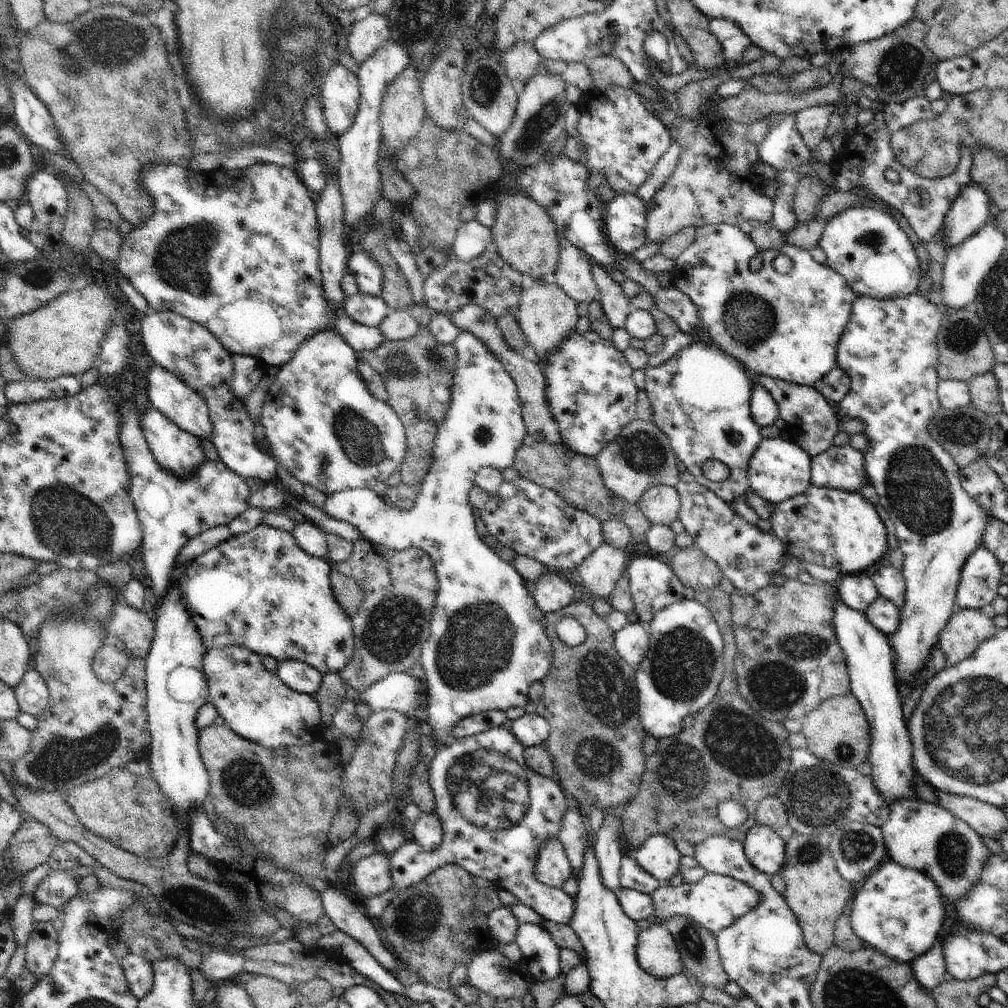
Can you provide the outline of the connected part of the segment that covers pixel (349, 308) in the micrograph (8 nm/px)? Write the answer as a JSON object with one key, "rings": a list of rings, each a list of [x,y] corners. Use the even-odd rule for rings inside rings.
{"rings":[[[360,291],[347,297],[344,303],[344,314],[348,314],[350,320],[369,327],[379,327],[388,311],[381,296],[364,296]]]}

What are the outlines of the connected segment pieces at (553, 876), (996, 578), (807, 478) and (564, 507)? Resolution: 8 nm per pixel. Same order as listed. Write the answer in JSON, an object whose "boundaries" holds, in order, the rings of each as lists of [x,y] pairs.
{"boundaries":[[[[558,836],[550,838],[538,852],[536,866],[534,866],[534,876],[538,882],[542,882],[550,888],[566,884],[572,878],[572,864],[566,856],[566,850]]],[[[979,546],[968,556],[956,588],[956,609],[978,610],[998,596],[1001,585],[1002,564],[992,552]]],[[[762,439],[748,462],[749,491],[774,505],[802,494],[811,485],[812,459],[794,441]]],[[[522,477],[518,480],[504,481],[496,494],[489,496],[484,508],[480,510],[480,515],[488,533],[501,545],[512,548],[518,555],[536,559],[554,569],[575,571],[577,566],[605,541],[602,523],[592,514],[568,504],[556,491]]]]}

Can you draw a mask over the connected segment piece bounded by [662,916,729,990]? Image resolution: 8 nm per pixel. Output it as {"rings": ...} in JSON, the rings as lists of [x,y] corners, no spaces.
{"rings":[[[672,916],[662,925],[672,934],[686,972],[694,975],[703,986],[714,986],[714,988],[723,990],[724,986],[728,984],[729,976],[722,966],[716,936],[710,930],[706,930],[704,926],[696,924],[690,918],[682,918],[682,916]]]}

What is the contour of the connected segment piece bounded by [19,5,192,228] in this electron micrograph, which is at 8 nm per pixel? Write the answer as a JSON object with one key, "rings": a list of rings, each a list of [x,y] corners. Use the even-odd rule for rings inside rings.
{"rings":[[[91,6],[84,14],[81,14],[68,24],[59,22],[50,22],[48,20],[41,22],[34,30],[27,32],[19,45],[20,64],[24,68],[24,80],[29,89],[39,98],[42,103],[48,108],[48,112],[54,118],[54,124],[58,128],[58,136],[64,142],[64,148],[68,152],[68,159],[76,163],[80,168],[82,176],[85,180],[96,186],[96,188],[110,198],[111,202],[118,209],[122,219],[127,220],[134,227],[140,228],[144,222],[154,214],[154,198],[148,194],[148,190],[144,188],[144,184],[140,181],[141,168],[146,168],[150,164],[163,164],[163,165],[178,165],[179,167],[190,168],[190,160],[192,160],[192,136],[186,130],[186,116],[184,110],[178,102],[178,92],[174,86],[174,70],[170,66],[168,60],[168,52],[164,46],[164,40],[160,36],[160,30],[148,20],[148,14],[138,14],[130,10],[128,6]]]}

